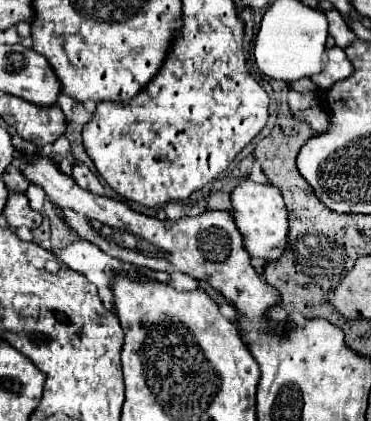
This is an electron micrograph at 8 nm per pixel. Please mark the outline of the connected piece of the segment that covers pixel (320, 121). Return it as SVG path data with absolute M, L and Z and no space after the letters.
M312 106L312 108L296 112L294 118L298 118L300 122L308 122L314 132L324 132L328 128L328 118L330 116L322 106Z

